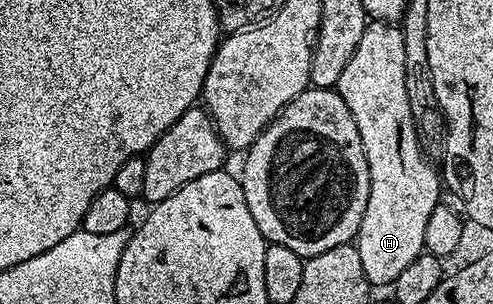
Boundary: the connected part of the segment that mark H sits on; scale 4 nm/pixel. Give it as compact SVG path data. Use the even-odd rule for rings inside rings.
M369 21L366 32L362 32L362 40L358 40L358 48L354 48L354 56L350 56L346 68L342 68L342 76L338 76L334 87L342 96L346 108L350 108L350 116L354 116L354 124L358 124L358 132L362 136L362 144L366 152L366 160L370 168L370 196L366 200L366 212L362 216L360 230L354 239L358 256L362 259L362 272L366 272L369 287L391 287L410 268L418 255L425 253L424 237L426 236L426 220L430 220L430 212L441 205L442 178L431 161L420 149L416 139L416 129L410 116L410 104L406 100L406 52L402 45L402 32L399 25L391 22Z

